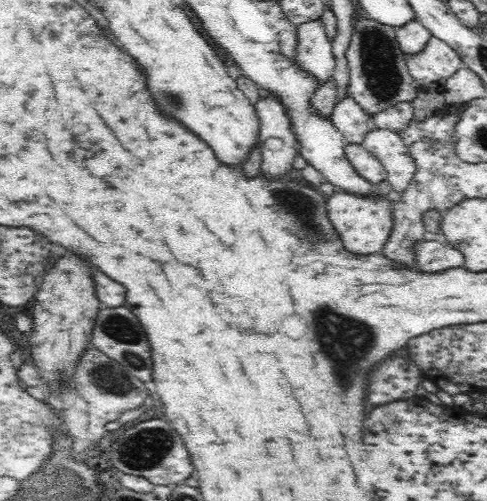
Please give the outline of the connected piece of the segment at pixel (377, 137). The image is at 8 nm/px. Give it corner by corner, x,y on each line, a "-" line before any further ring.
373,127
363,138
362,146
383,164
392,189
403,193
415,175
416,165
397,132

